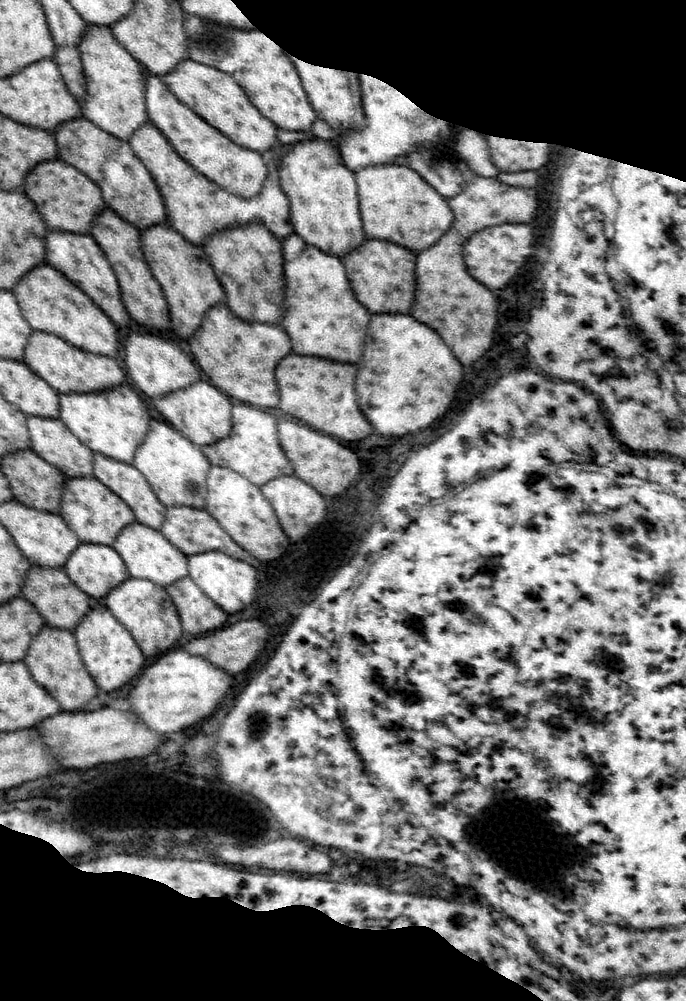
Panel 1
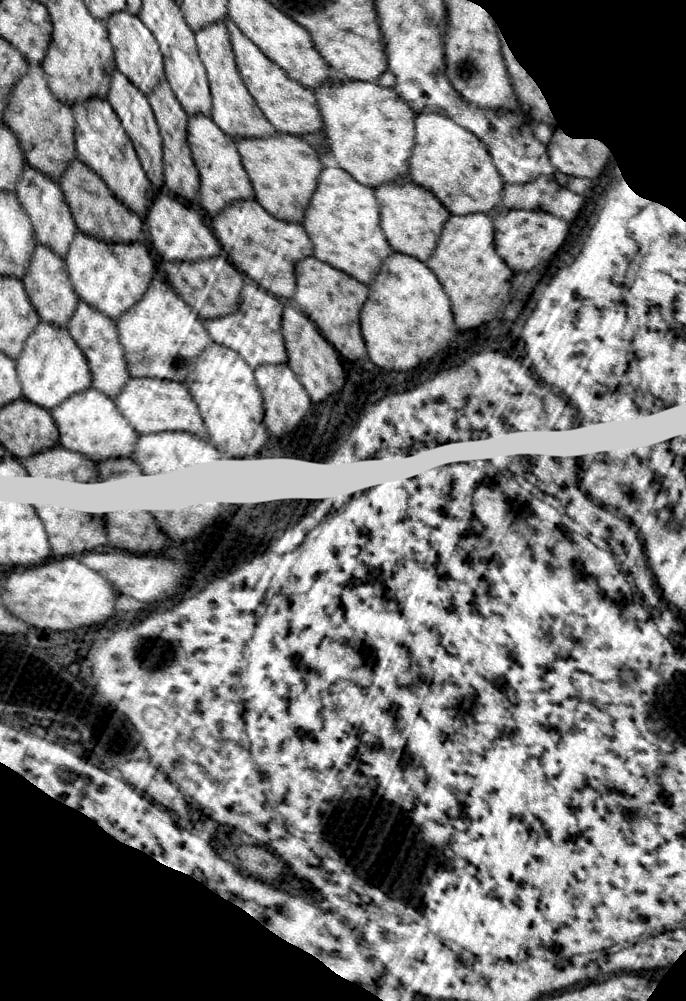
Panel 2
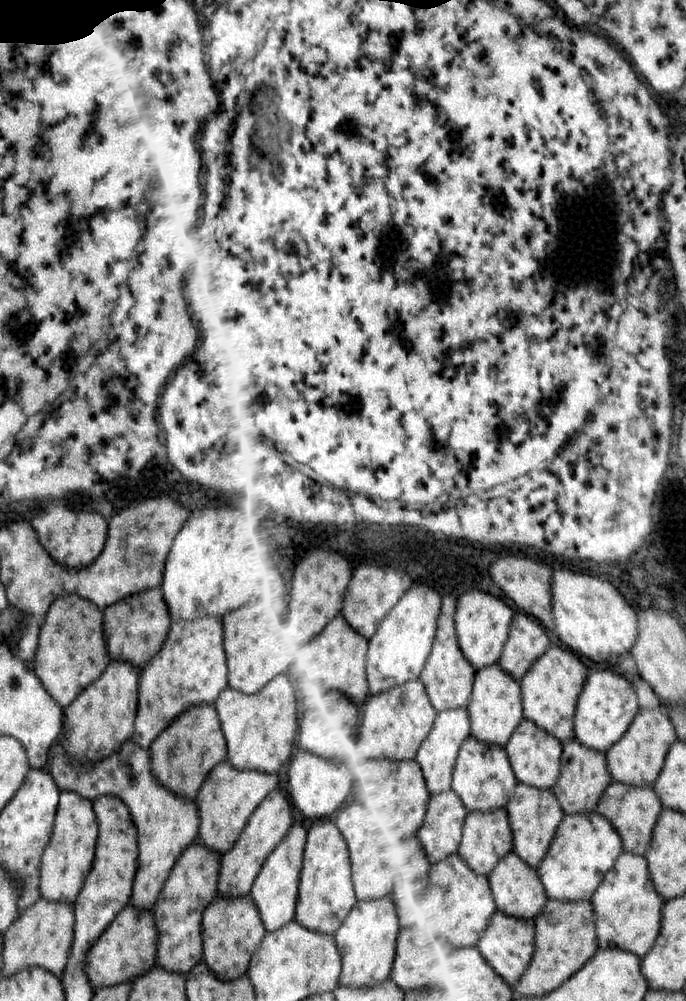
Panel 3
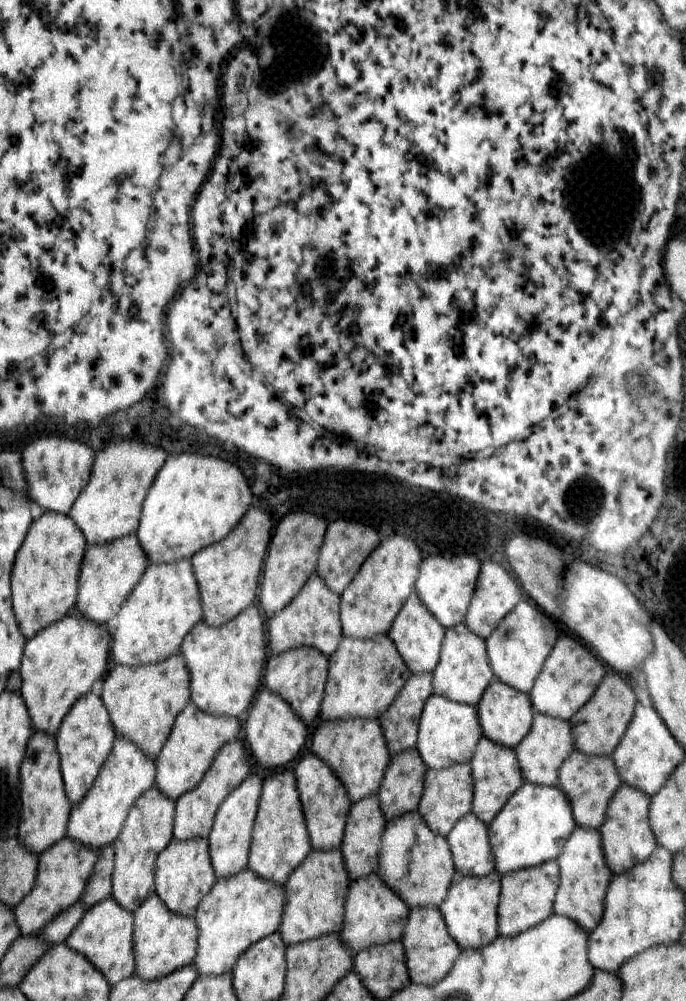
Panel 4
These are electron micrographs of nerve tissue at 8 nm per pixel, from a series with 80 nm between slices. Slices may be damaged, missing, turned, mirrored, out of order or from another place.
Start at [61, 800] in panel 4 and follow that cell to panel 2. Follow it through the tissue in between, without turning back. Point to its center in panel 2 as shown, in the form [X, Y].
[251, 13]

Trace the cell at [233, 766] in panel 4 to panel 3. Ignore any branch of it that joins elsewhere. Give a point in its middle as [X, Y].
[239, 868]

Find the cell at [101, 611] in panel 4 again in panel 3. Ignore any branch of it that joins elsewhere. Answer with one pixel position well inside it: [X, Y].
[136, 628]

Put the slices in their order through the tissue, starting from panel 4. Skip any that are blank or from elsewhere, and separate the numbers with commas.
4, 2, 1, 3

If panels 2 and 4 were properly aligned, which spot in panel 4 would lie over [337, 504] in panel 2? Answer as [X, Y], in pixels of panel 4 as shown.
[366, 452]

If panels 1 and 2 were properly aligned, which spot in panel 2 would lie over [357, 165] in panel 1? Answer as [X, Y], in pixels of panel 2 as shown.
[425, 121]

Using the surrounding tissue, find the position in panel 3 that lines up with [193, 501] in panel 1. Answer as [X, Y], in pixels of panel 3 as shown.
[414, 694]

